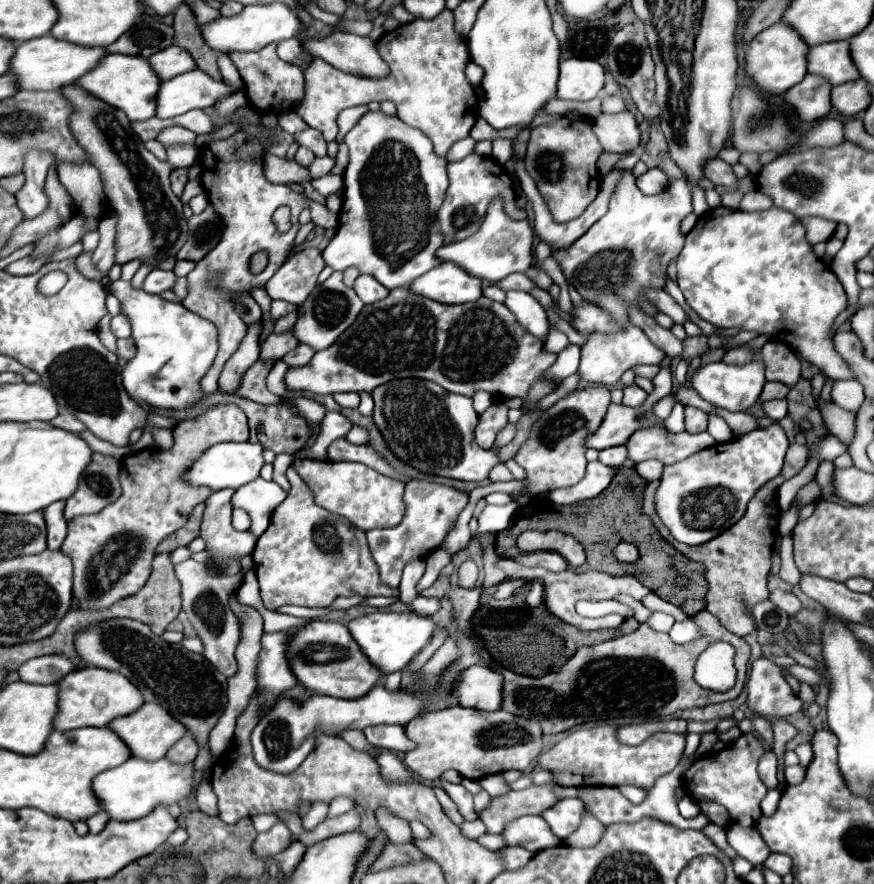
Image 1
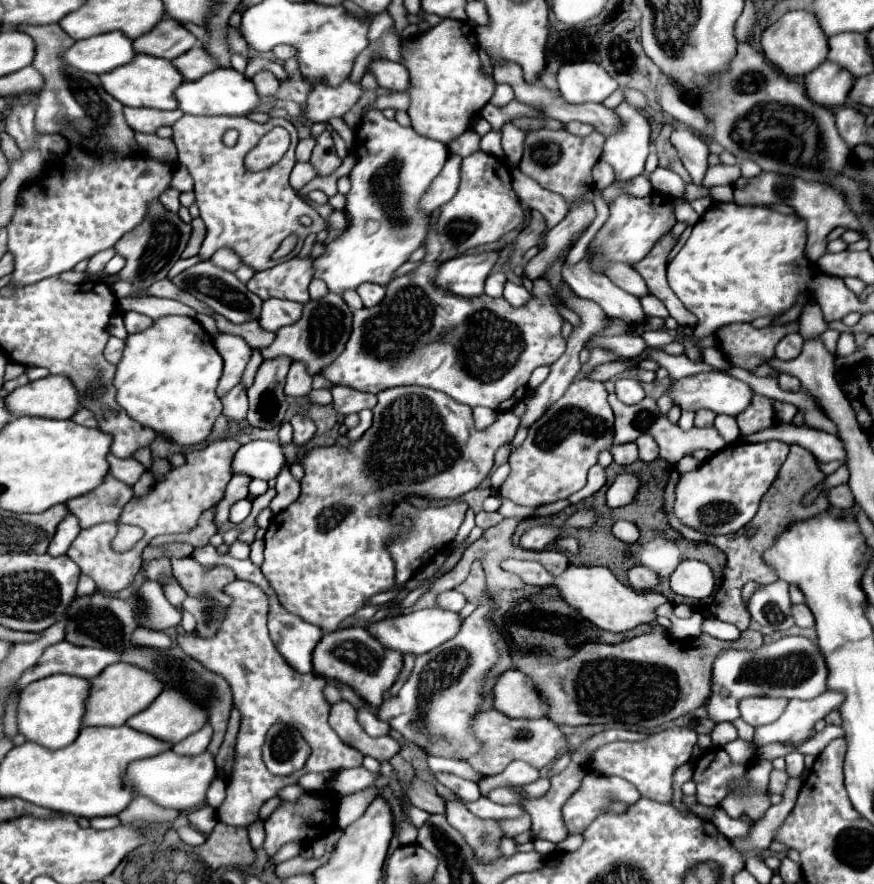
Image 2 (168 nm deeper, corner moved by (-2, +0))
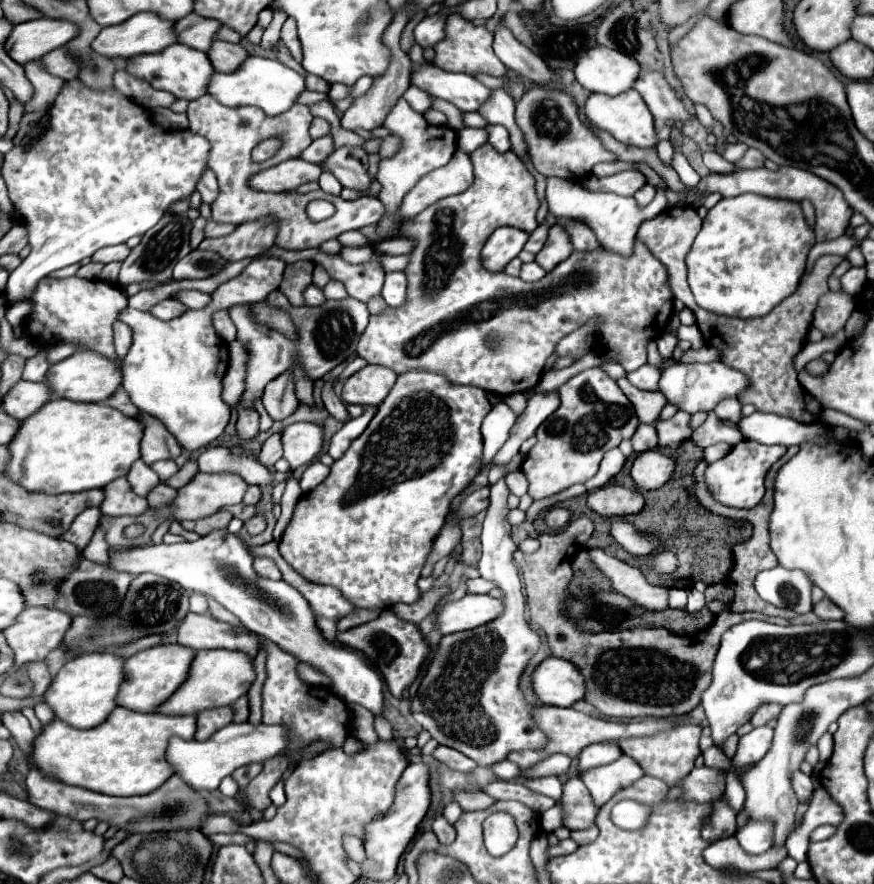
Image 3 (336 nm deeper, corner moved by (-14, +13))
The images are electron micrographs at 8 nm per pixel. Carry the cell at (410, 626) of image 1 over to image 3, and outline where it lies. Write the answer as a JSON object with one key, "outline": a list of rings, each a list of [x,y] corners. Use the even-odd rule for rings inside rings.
{"outline":[[[466,593],[462,599],[448,601],[438,609],[438,613],[436,613],[438,631],[442,635],[450,635],[454,631],[458,633],[458,631],[474,629],[474,627],[480,627],[480,625],[496,619],[500,615],[500,611],[502,611],[500,599],[492,599],[490,595]]]}

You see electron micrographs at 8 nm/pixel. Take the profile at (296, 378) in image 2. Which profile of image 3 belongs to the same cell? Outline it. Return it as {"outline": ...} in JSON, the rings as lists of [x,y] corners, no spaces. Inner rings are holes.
{"outline":[[[324,379],[324,387],[322,387],[322,401],[324,401],[324,407],[326,411],[336,417],[338,421],[348,421],[348,411],[346,411],[346,405],[340,401],[340,397],[336,397],[336,393],[332,391],[332,381]]]}

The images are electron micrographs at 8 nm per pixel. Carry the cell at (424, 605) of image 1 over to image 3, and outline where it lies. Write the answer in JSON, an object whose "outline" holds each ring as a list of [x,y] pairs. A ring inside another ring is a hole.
{"outline":[[[478,577],[478,579],[468,579],[468,581],[466,581],[466,587],[468,587],[470,593],[488,593],[488,591],[494,589],[496,585],[494,585],[492,581],[486,581],[486,579]]]}

